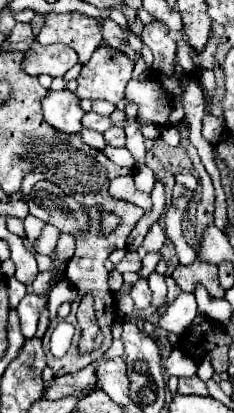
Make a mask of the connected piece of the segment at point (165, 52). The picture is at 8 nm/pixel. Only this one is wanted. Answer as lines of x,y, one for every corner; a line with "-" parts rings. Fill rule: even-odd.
154,21
150,25
144,25
144,31
140,37
142,37
142,43
148,45
154,55
154,63
152,63
154,73
170,77
176,67
176,61
174,61
176,43
168,37
168,27
162,25
160,21

